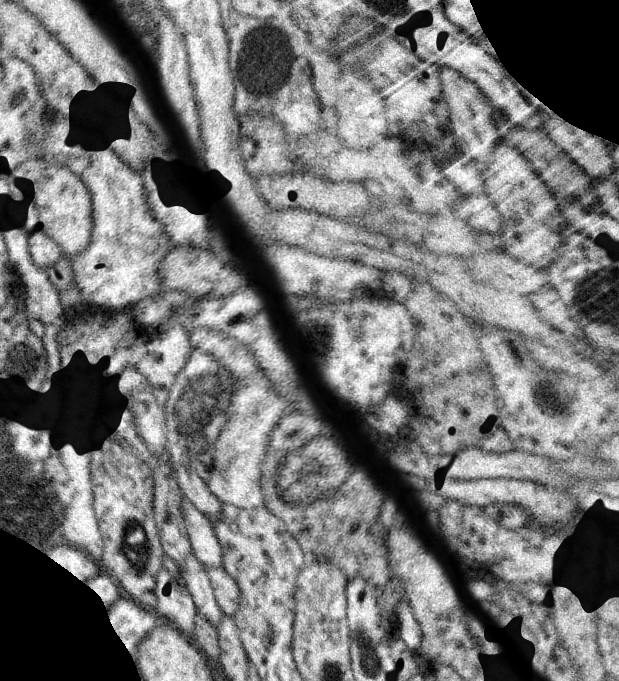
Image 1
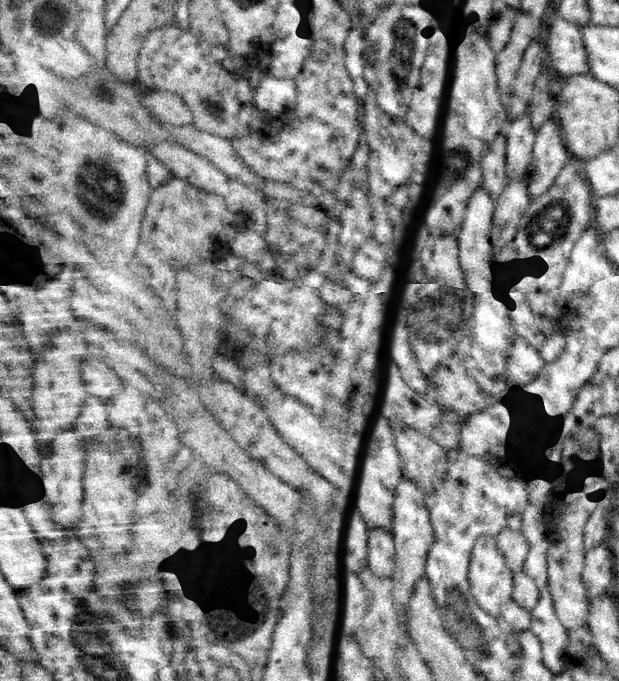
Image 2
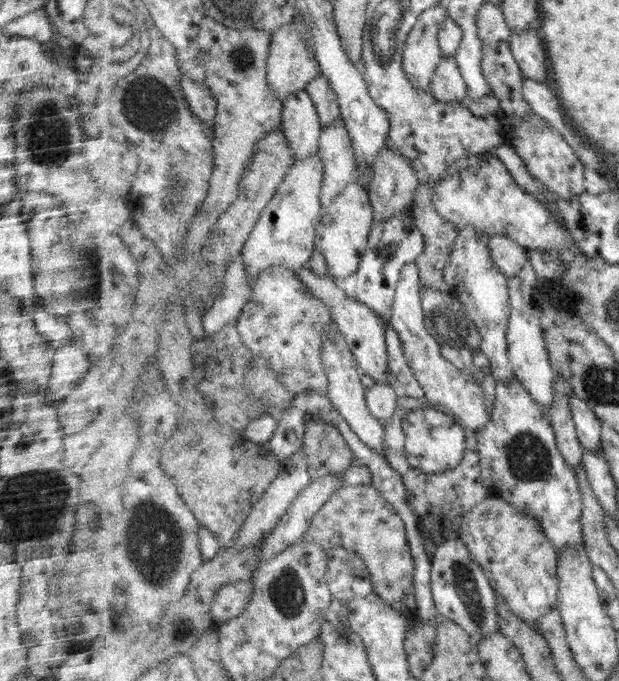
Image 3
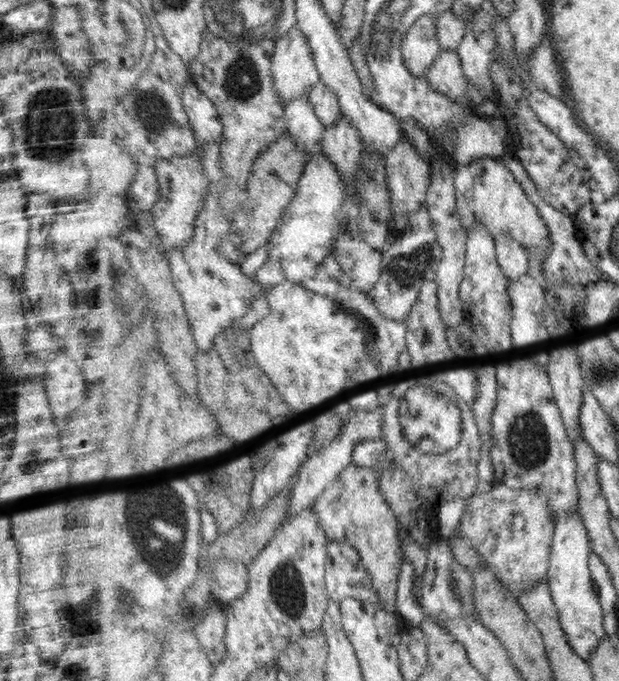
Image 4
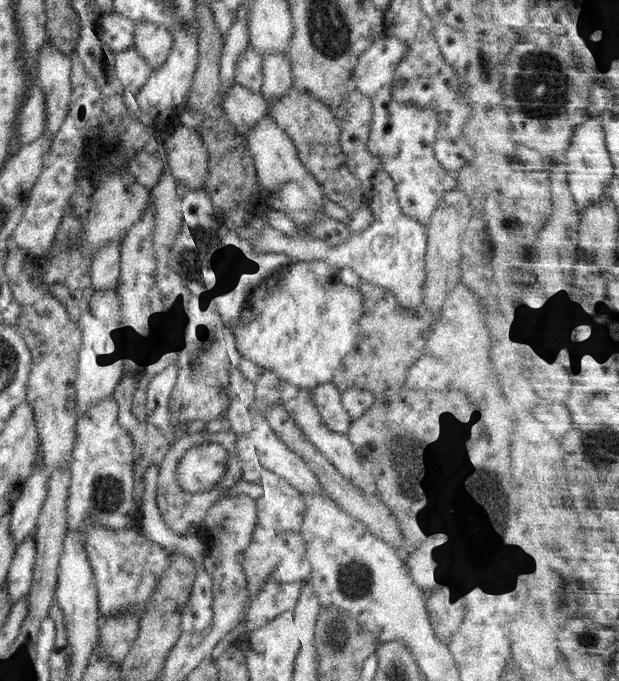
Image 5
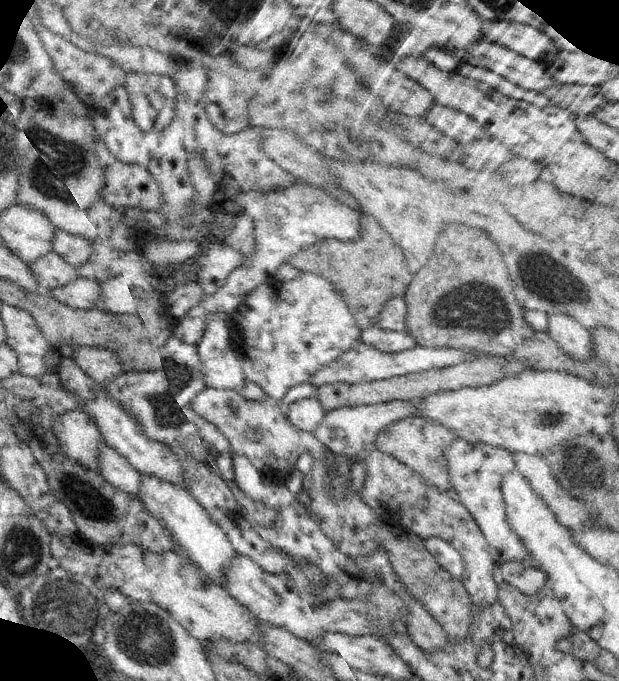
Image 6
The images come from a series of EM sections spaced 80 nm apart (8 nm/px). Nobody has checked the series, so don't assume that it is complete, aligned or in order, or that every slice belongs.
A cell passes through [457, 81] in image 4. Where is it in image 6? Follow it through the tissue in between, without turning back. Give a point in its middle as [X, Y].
[1, 361]

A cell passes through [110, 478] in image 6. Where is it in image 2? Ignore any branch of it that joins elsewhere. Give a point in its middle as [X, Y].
[524, 361]

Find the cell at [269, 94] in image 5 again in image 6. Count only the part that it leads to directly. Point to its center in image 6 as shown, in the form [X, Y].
[77, 250]

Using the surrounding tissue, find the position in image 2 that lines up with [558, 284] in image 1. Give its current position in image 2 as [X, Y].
[67, 289]

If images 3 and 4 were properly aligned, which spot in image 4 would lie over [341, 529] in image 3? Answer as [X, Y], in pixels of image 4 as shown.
[335, 521]

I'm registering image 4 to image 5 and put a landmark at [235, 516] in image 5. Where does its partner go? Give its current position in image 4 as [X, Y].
[401, 480]

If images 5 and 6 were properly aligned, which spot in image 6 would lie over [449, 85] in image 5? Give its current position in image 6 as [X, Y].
[179, 79]

